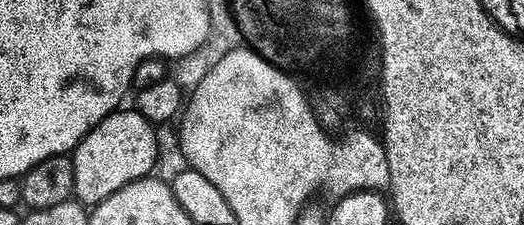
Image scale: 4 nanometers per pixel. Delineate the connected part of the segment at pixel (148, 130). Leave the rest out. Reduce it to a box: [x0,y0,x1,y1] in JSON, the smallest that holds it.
[71,110,158,206]

